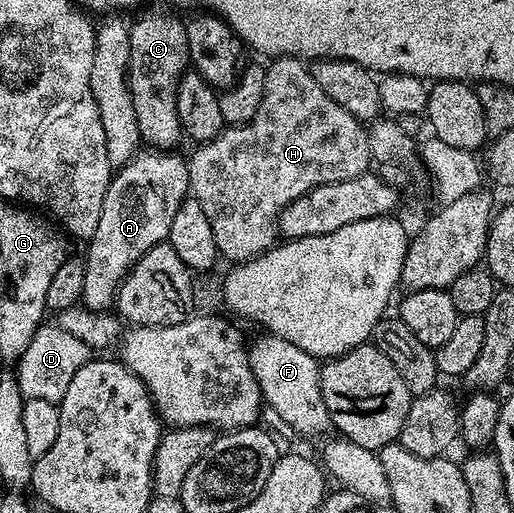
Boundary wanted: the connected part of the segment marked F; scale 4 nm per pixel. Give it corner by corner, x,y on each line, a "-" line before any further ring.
265,333
256,343
251,343
248,359
254,372
254,376
260,385
260,397
265,403
272,405
272,410
292,430
300,434
320,434
324,429
329,429
330,419
328,409
322,400
322,388
320,387
321,363
311,358
306,351
282,340
276,334

